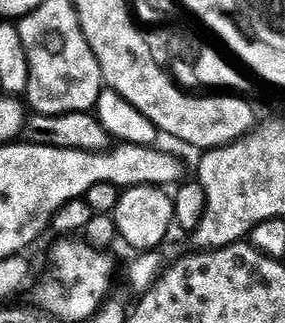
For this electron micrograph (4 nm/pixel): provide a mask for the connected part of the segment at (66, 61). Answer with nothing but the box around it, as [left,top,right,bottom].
[25,35,105,117]

